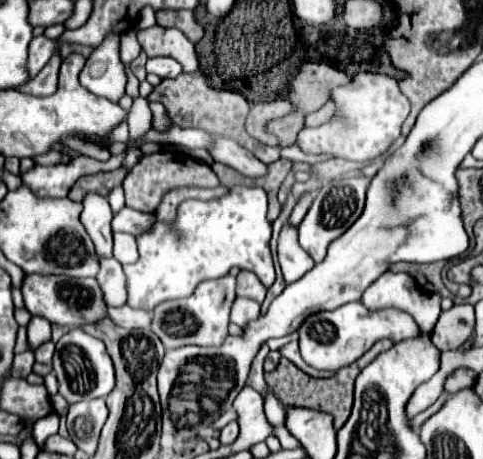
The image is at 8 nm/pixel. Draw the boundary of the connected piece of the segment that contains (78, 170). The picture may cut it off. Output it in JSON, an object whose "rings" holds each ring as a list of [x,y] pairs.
{"rings":[[[129,149],[121,155],[111,155],[109,161],[97,161],[91,157],[75,157],[69,165],[43,167],[35,165],[23,173],[23,183],[31,187],[37,197],[67,197],[73,183],[83,175],[93,175],[99,171],[113,171],[123,165],[123,159]]]}

